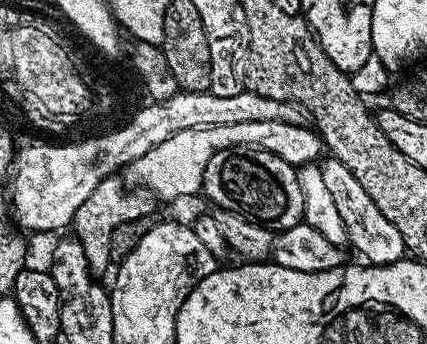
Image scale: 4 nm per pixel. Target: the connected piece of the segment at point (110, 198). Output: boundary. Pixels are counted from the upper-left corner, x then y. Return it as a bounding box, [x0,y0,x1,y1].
[71,176,155,276]

